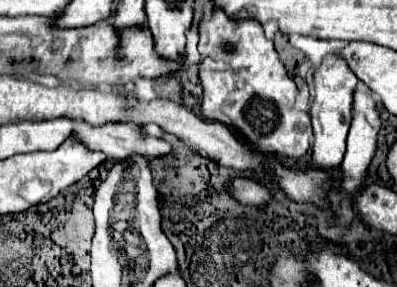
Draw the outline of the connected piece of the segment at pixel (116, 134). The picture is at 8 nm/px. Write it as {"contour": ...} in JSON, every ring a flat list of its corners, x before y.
{"contour":[[77,120,71,138,81,142,89,152,103,152,115,160,131,158,135,154,161,158,171,152,171,146,165,140,151,134,141,134,127,122,107,122,103,126,93,126,89,122]]}

